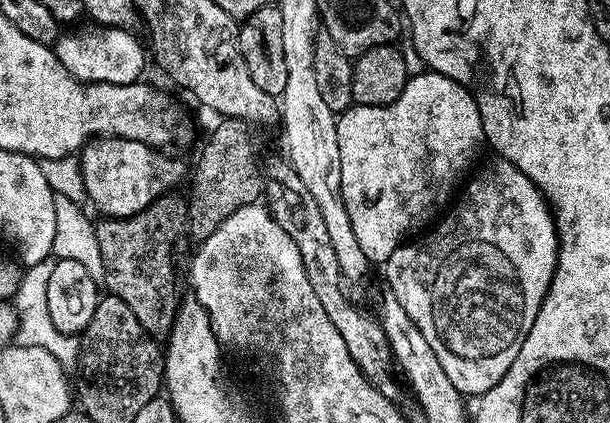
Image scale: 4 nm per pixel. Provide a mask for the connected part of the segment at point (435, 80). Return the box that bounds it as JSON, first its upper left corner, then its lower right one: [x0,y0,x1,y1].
[337,69,485,252]

